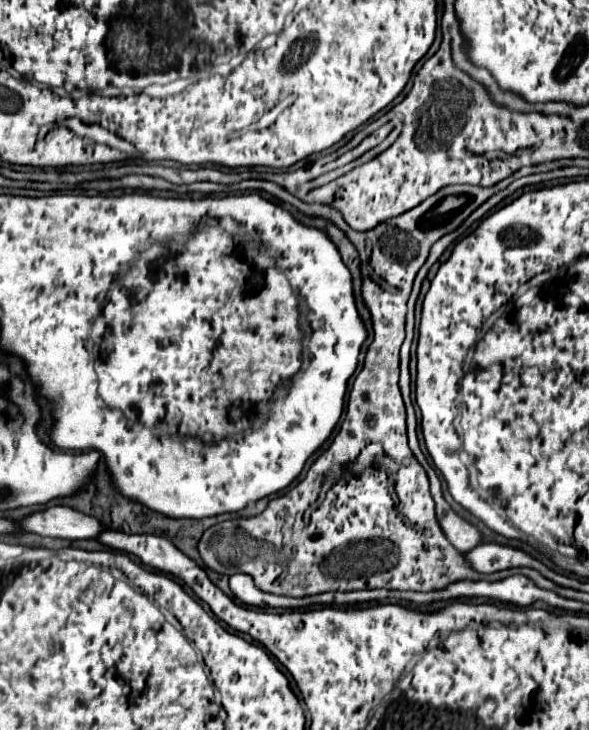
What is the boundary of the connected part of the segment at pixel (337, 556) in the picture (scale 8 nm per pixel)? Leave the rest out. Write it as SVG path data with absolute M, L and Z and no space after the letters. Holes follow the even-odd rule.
M129 175L129 177L121 177L121 179L113 179L113 181L105 181L109 183L111 189L145 189L145 191L174 191L179 195L201 192L204 194L224 192L226 194L239 191L263 191L269 195L273 195L279 201L285 201L293 207L297 207L303 215L311 217L311 219L325 219L331 221L333 225L337 225L347 239L355 245L359 259L361 259L361 295L363 295L363 303L371 313L371 321L373 321L373 343L367 349L365 355L365 363L361 373L355 377L353 387L349 391L349 403L347 403L347 415L345 421L341 423L339 433L335 435L333 443L329 445L327 451L321 453L321 457L309 467L307 475L303 481L297 483L297 487L291 487L285 495L275 497L269 501L267 509L261 515L255 517L245 517L245 519L235 519L235 521L225 521L212 526L205 531L205 535L199 541L199 555L205 561L207 567L211 567L213 571L221 573L221 575L235 575L235 573L247 573L255 579L255 583L259 585L259 589L265 589L267 593L275 593L275 595L287 595L287 597L307 597L307 595L317 595L317 593L325 593L325 591L355 591L355 589L397 589L397 591L433 591L433 589L443 589L449 583L455 581L463 581L463 579L489 579L489 581L497 581L497 579L505 579L509 575L519 573L517 569L509 569L509 571L497 571L497 573L477 573L465 559L463 551L457 551L445 537L445 533L439 527L439 521L435 517L435 501L431 497L429 491L429 477L425 473L425 469L419 465L419 461L415 459L413 451L407 445L407 425L405 425L405 405L403 405L403 397L399 391L399 349L401 343L405 339L405 315L407 315L407 299L413 287L413 279L417 275L417 271L421 269L421 265L427 261L429 257L429 249L435 241L439 241L443 235L455 231L481 203L485 203L489 197L493 197L495 193L499 193L501 189L507 187L507 181L497 183L493 187L487 189L479 189L479 187L471 187L471 185L451 185L451 187L443 187L439 193L431 195L427 201L423 201L421 205L417 205L415 209L385 221L383 225L377 225L375 229L367 231L367 233L355 233L341 217L341 213L335 213L335 209L327 207L327 205L307 205L301 199L293 197L291 193L287 193L285 189L281 189L279 185L271 183L271 181L262 179L243 180L232 186L205 182L195 182L189 185L173 185L163 179L157 177L147 177L147 175ZM449 195L457 195L465 199L465 205L455 211L449 219L439 221L437 215L433 215L433 209L437 207L439 201L443 201ZM367 445L383 445L385 455L393 457L399 465L397 473L399 477L393 477L395 481L395 493L399 497L399 501L395 501L389 493L389 481L387 481L387 473L379 471L379 475L357 475L347 471L345 467L355 461L361 451ZM323 485L329 485L327 493L323 493ZM213 536L213 547L215 549L223 549L223 551L210 551L207 544ZM383 541L391 541L395 547L383 547Z

